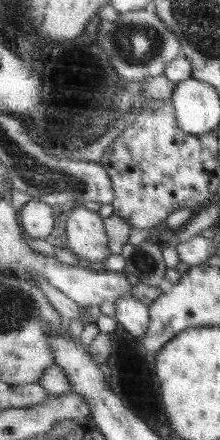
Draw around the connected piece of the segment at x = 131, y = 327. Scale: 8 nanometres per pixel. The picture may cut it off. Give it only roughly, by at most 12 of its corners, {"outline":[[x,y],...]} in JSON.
{"outline":[[134,296],[116,299],[114,317],[139,339],[150,307]]}

